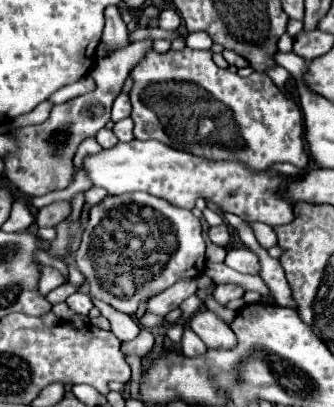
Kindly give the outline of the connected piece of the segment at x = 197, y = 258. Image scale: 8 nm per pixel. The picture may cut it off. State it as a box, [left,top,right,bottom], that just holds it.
[76,192,206,316]

